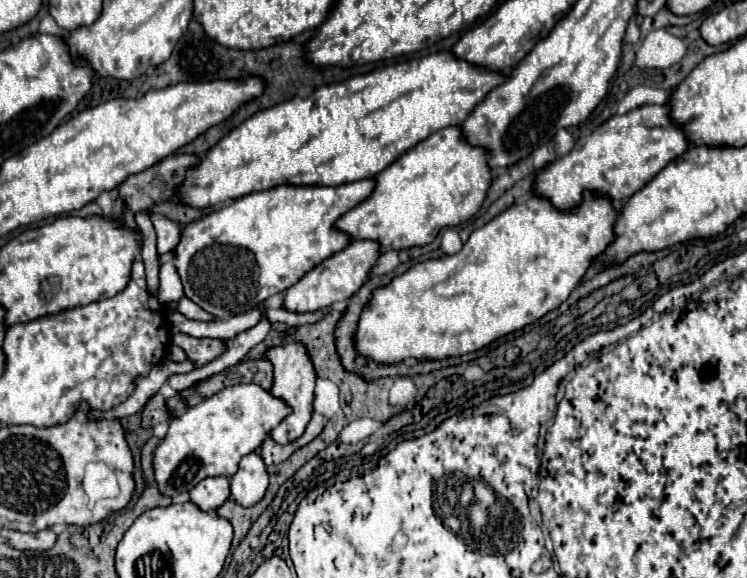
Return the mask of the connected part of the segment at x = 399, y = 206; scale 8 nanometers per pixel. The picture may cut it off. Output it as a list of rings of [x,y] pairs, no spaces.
[[[460,127],[440,129],[378,173],[372,195],[344,213],[334,223],[334,229],[354,241],[376,241],[380,253],[428,245],[440,229],[456,227],[480,209],[490,185],[486,159],[484,149],[474,149],[462,139]]]

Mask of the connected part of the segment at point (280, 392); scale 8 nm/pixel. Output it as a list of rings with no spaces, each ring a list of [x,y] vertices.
[[[298,341],[294,343],[284,343],[284,345],[276,345],[276,347],[270,347],[266,353],[264,353],[264,359],[272,361],[274,365],[274,383],[270,387],[270,393],[278,399],[282,399],[292,411],[280,421],[278,427],[274,427],[270,431],[270,437],[276,441],[276,443],[290,443],[294,439],[298,439],[310,417],[312,417],[312,403],[314,403],[314,381],[316,381],[316,371],[312,369],[312,361],[308,357],[308,349],[304,349],[304,345],[300,345]]]

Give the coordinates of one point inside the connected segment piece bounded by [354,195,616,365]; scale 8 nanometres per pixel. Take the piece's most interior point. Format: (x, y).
(525, 262)

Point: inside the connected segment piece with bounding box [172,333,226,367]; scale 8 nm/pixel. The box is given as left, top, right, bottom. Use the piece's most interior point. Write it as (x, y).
(201, 351)

